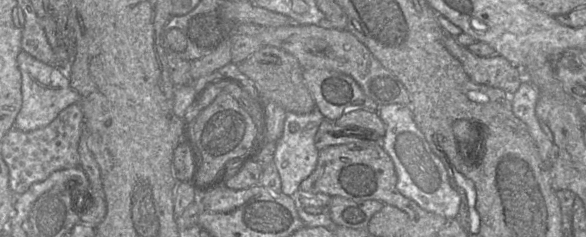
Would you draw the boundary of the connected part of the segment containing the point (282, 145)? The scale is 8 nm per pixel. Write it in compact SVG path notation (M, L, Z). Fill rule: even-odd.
M317 107L307 114L287 112L281 138L276 142L273 164L281 179L281 192L293 196L299 191L300 184L315 170L319 150L315 146L314 138L320 124L325 117Z

